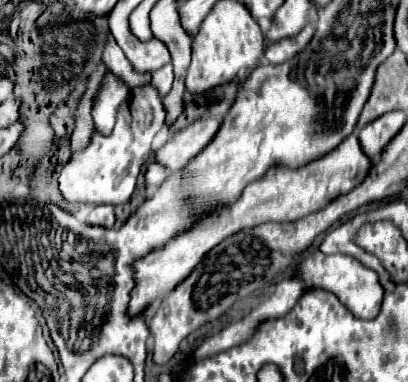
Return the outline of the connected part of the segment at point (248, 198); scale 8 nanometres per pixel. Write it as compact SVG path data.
M349 135L337 149L327 153L325 157L311 161L305 167L299 169L271 169L263 179L251 183L245 187L243 195L229 207L221 209L211 215L209 219L201 221L195 229L189 233L183 233L175 239L171 239L165 247L155 249L147 257L135 261L135 289L131 293L129 313L137 315L145 311L147 307L155 305L167 291L171 291L177 283L181 283L193 267L203 259L207 251L211 251L215 245L219 245L225 237L231 237L237 231L257 227L265 221L295 221L301 219L313 211L323 209L329 201L335 197L349 193L355 189L367 171L371 169L373 161L363 153L357 135Z

